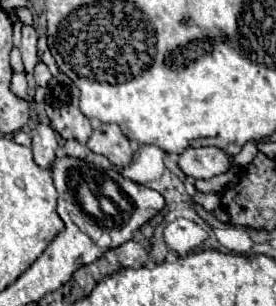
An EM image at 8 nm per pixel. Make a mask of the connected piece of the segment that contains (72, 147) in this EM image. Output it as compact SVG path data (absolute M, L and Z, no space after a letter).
M67 140L63 146L63 154L65 156L71 156L71 158L85 160L87 158L87 152L89 152L89 148L83 146L83 144L79 144L79 142L75 142L75 140Z

